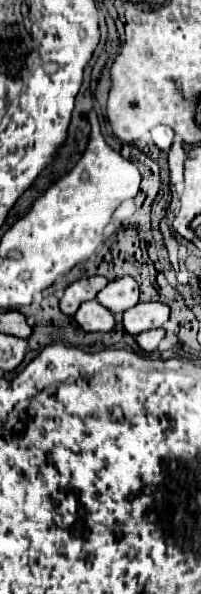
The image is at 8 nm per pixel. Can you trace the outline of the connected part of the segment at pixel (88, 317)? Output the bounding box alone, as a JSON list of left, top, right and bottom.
[75,300,115,332]

